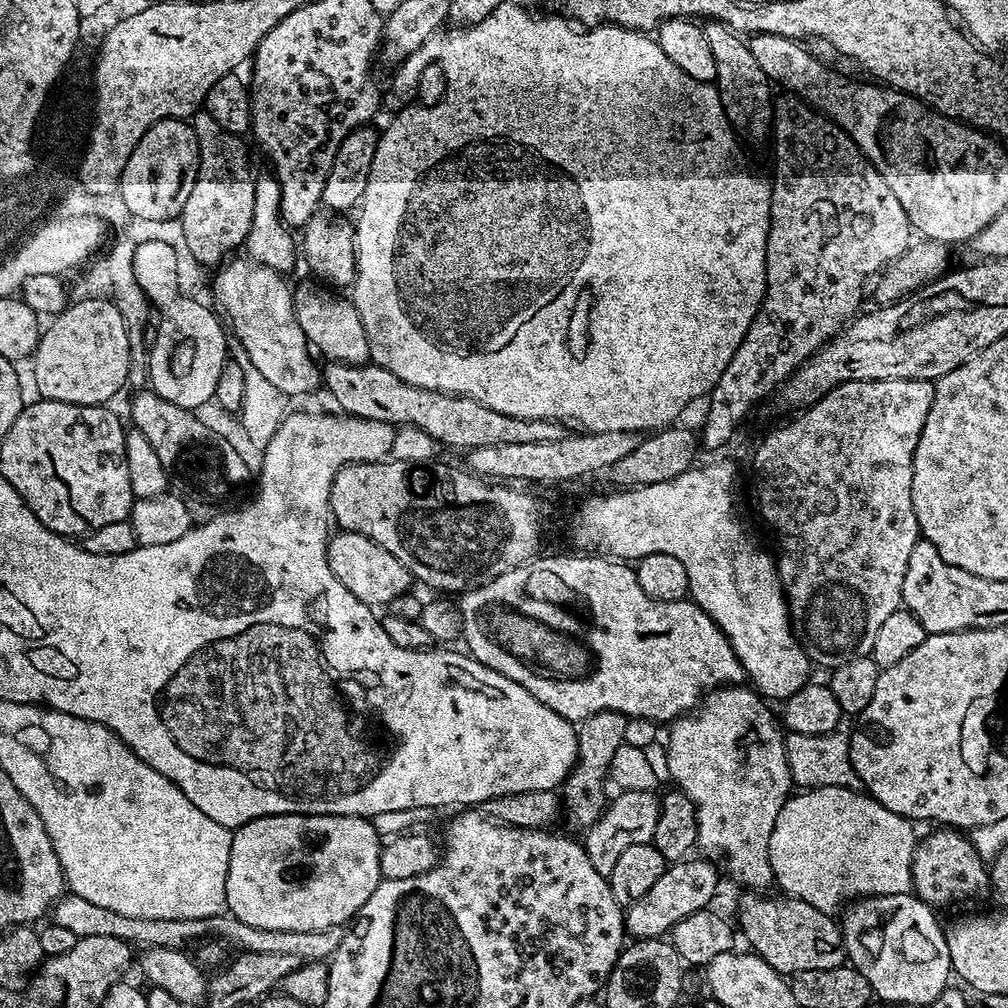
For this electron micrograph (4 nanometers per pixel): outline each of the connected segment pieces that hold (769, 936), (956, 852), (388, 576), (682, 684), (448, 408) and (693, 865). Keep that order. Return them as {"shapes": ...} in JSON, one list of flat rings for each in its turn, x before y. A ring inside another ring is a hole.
{"shapes":[[[748,894,740,904,740,924,744,927,747,947,781,974,802,970,834,970,846,964,844,933,827,912,798,898,771,900,768,894]],[[947,826,937,827,928,837,921,839,912,859,912,886,933,909,948,908,951,904,968,904,980,900,990,892,989,865,963,831]],[[343,530,329,535,326,540,326,562,332,571,332,579,337,580,341,588,345,588,355,600,361,600,369,606,387,606,394,598,405,595,408,588,414,584,412,573,390,554,378,542,360,532,346,532]],[[603,554,572,555,576,556,541,555,459,593,462,644,468,655,518,682,538,702,573,722,602,710,671,722,691,712,704,693,745,683,734,646,691,599,658,602,638,586,635,567]],[[371,362,325,363,322,384,325,389,328,387,329,394,336,399,341,413,357,420,366,418,386,422,390,426,408,424,409,429,422,430,440,446,449,444,452,448,467,450,478,446,502,446,505,442,558,442,558,438,566,434,565,425,561,421,502,414,469,396,457,396,408,384,398,378,396,372]],[[685,858,679,862,669,863,665,867,662,878,658,878,658,882,654,882,654,886,650,886,650,890,646,894,642,894,642,898,638,898,638,902,627,905,624,913,624,926,629,937,636,940,655,940,663,937,665,934,671,933,674,925,682,922,682,918,686,918,695,912,703,912,711,905,708,903,716,896,716,887,720,884,721,873,718,871,718,868,718,873,716,873,716,868,712,865,715,863,711,859,692,859]]]}

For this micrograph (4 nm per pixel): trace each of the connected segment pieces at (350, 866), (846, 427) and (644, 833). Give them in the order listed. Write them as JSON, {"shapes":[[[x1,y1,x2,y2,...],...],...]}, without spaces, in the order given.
{"shapes":[[[263,816,243,824,232,832,227,911,262,930,322,931,347,925,382,879,382,839,372,824,363,816]],[[855,380,854,382,846,382,845,384,840,384,837,388,830,389,819,400,807,405,797,415,801,415,797,420,792,420,789,424,784,424,781,428,774,429,756,448,756,457,752,460,752,468,756,471,756,500,760,503,760,516,772,527,772,532,776,535,777,549,775,548,775,551,778,553,775,557,776,571,779,572,780,584,784,587,784,599,788,602,788,614,792,621,792,630,795,632,797,640,804,645,804,653,806,653,813,665,821,664,822,667,828,668,827,670,835,670,846,662,850,662,853,658,871,657,874,638,877,636,880,627,882,627,882,621,889,614,894,614,896,608,901,607,900,591,902,590,902,582,906,578,906,562,910,562,910,550,914,550,917,540,921,539,918,518,914,518,914,502,910,502,910,482,912,481,912,467,914,466,914,450,918,446,918,438,922,434,922,426,926,426,926,414,930,414,930,402,934,402,935,389,935,383,930,380,871,380,870,382]],[[623,790,616,795,618,796,613,801,611,799,605,805,604,812,599,819,591,827,585,829,582,838,587,857,593,863,594,870,606,877,613,872,614,863,618,862,618,857,623,850,627,847,651,843,660,813,659,797,651,790]]]}

